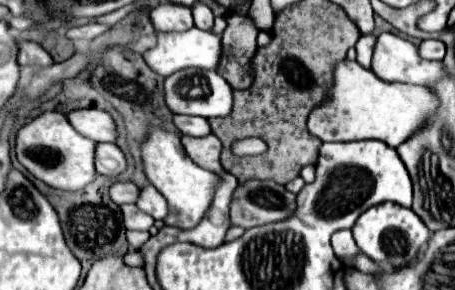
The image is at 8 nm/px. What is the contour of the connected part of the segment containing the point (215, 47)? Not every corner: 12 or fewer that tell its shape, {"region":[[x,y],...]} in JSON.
{"region":[[199,28],[157,32],[143,58],[159,76],[217,70],[221,38]]}

